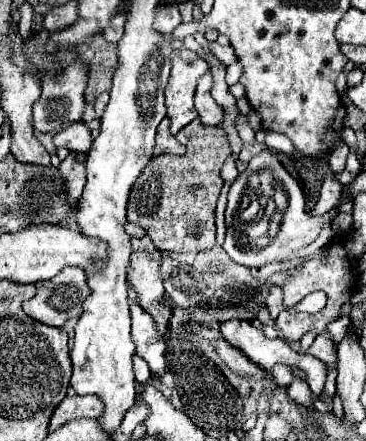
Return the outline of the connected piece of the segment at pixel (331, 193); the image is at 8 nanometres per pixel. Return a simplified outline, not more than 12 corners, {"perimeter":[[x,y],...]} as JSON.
{"perimeter":[[336,173],[326,175],[310,215],[324,215],[336,207],[342,185]]}

